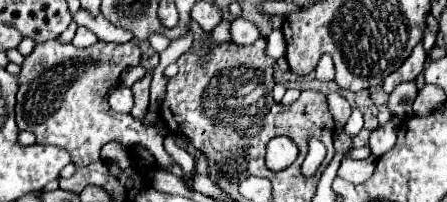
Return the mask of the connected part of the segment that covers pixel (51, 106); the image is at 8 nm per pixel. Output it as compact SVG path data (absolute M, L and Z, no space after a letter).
M59 39L41 43L35 51L25 57L19 75L17 93L17 125L21 131L31 131L37 143L59 145L73 157L75 167L85 167L99 159L99 151L105 143L119 139L125 147L143 145L147 147L159 163L169 163L173 175L183 177L183 171L163 149L163 135L167 131L153 125L143 125L131 115L121 115L109 109L107 95L125 69L137 67L141 63L141 49L137 43L95 43L91 47L79 49L73 43L61 43Z

